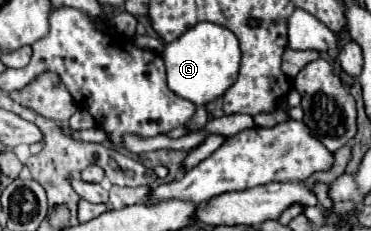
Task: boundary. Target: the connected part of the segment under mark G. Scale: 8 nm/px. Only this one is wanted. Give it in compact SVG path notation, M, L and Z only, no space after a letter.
M197 23L179 39L169 43L161 57L167 67L169 89L195 105L207 105L213 99L221 97L235 83L241 51L237 37L229 29L215 23Z

